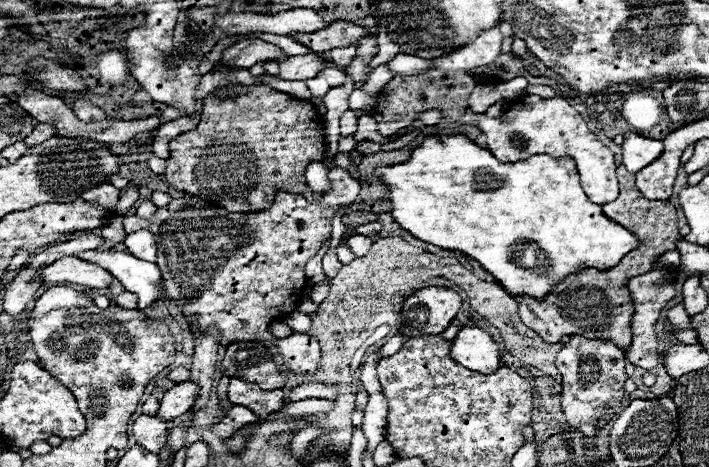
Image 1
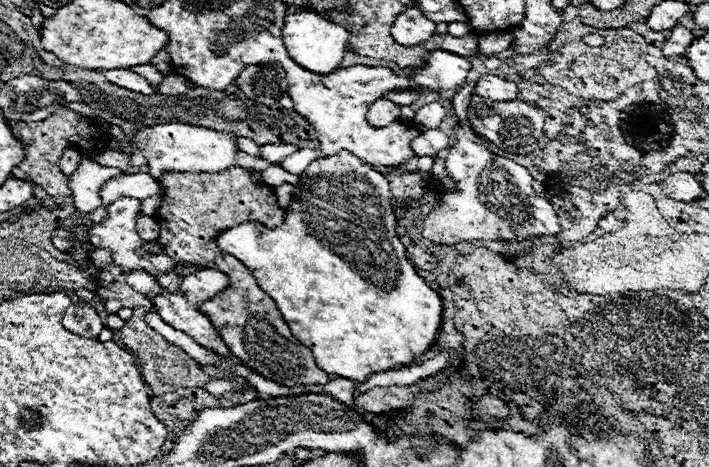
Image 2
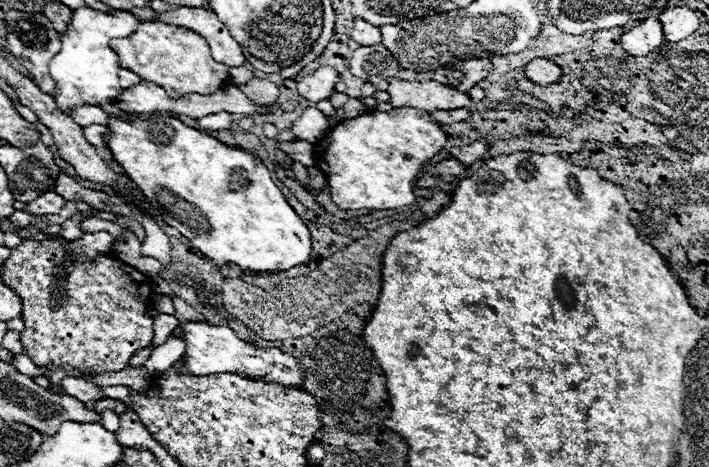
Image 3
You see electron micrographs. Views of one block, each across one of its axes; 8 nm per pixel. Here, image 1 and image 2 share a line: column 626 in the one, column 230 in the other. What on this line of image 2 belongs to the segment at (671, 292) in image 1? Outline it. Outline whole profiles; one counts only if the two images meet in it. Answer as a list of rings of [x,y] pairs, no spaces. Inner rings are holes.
[[[204,270],[204,272],[196,272],[196,274],[188,274],[188,276],[180,276],[178,278],[178,290],[170,292],[166,288],[162,288],[160,294],[156,294],[152,298],[152,304],[156,306],[160,318],[172,326],[174,330],[182,330],[186,332],[188,336],[192,336],[200,346],[224,356],[224,358],[234,358],[230,348],[226,346],[226,342],[222,340],[220,332],[216,330],[216,326],[210,322],[210,316],[206,316],[200,306],[206,304],[208,300],[212,300],[214,296],[218,296],[220,292],[224,292],[228,288],[228,276],[218,272],[218,270]]]

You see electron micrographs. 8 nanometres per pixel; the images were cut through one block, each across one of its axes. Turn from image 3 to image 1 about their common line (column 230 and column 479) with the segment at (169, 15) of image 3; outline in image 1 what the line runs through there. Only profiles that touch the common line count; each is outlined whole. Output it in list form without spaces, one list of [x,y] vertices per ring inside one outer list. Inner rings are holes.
[[[500,28],[482,32],[474,42],[470,42],[470,46],[464,46],[450,56],[436,58],[436,60],[432,60],[432,64],[440,70],[442,68],[444,70],[470,70],[470,68],[488,66],[490,62],[494,62],[498,58],[502,40],[504,40],[504,36],[500,34]]]

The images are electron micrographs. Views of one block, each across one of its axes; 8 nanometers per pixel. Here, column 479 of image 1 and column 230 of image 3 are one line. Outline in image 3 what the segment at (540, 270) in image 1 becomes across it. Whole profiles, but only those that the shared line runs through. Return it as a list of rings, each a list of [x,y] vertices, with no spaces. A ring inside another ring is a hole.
[[[138,114],[134,120],[132,118],[110,118],[108,122],[108,134],[104,134],[106,138],[106,146],[110,148],[114,160],[120,164],[120,168],[124,170],[124,174],[136,184],[136,188],[140,192],[144,192],[144,196],[148,198],[148,202],[164,216],[164,222],[172,228],[176,228],[182,236],[186,236],[190,240],[190,246],[200,250],[202,254],[206,254],[208,258],[212,258],[216,264],[228,264],[228,262],[234,262],[238,264],[244,272],[280,272],[280,270],[290,270],[294,268],[296,264],[304,264],[310,260],[310,252],[312,252],[312,236],[308,232],[308,228],[304,226],[304,222],[300,220],[300,216],[292,210],[292,206],[286,202],[284,194],[280,192],[280,188],[272,182],[270,178],[270,172],[268,168],[262,164],[262,160],[258,156],[254,156],[252,152],[244,150],[244,148],[234,148],[234,146],[226,146],[224,142],[208,136],[208,134],[202,134],[200,130],[196,128],[190,128],[186,126],[182,120],[178,118],[172,118],[172,116],[160,116],[160,114]]]

